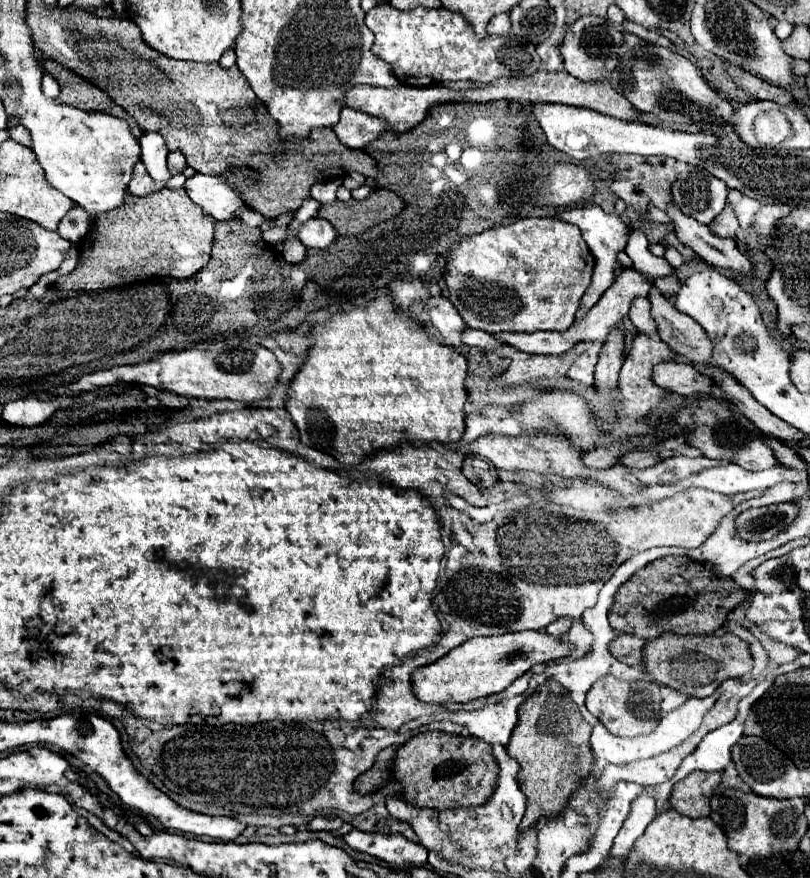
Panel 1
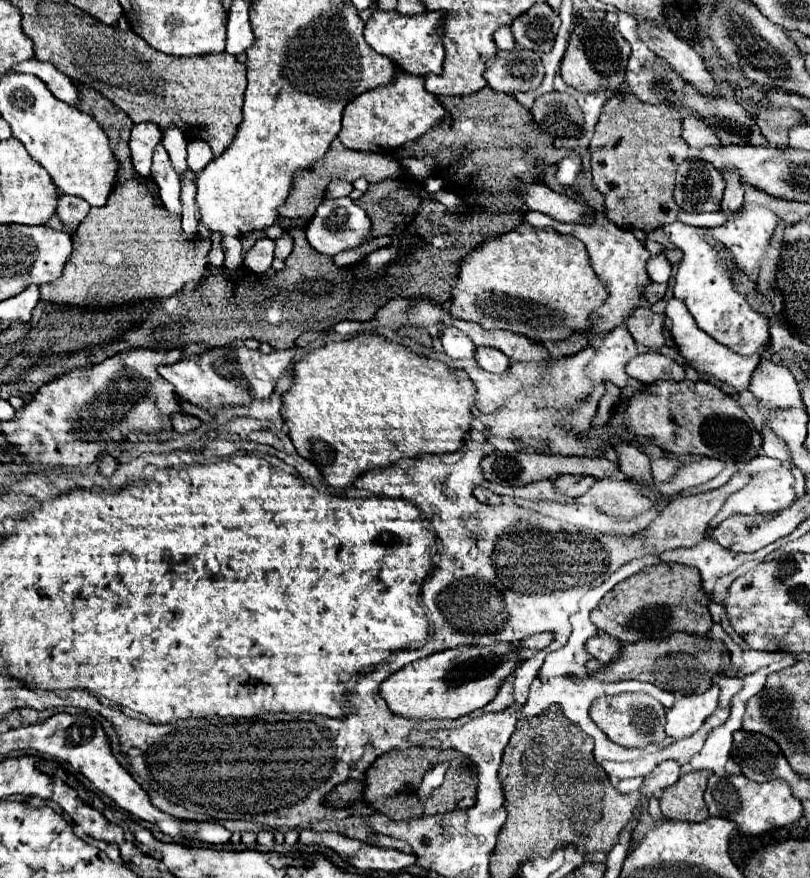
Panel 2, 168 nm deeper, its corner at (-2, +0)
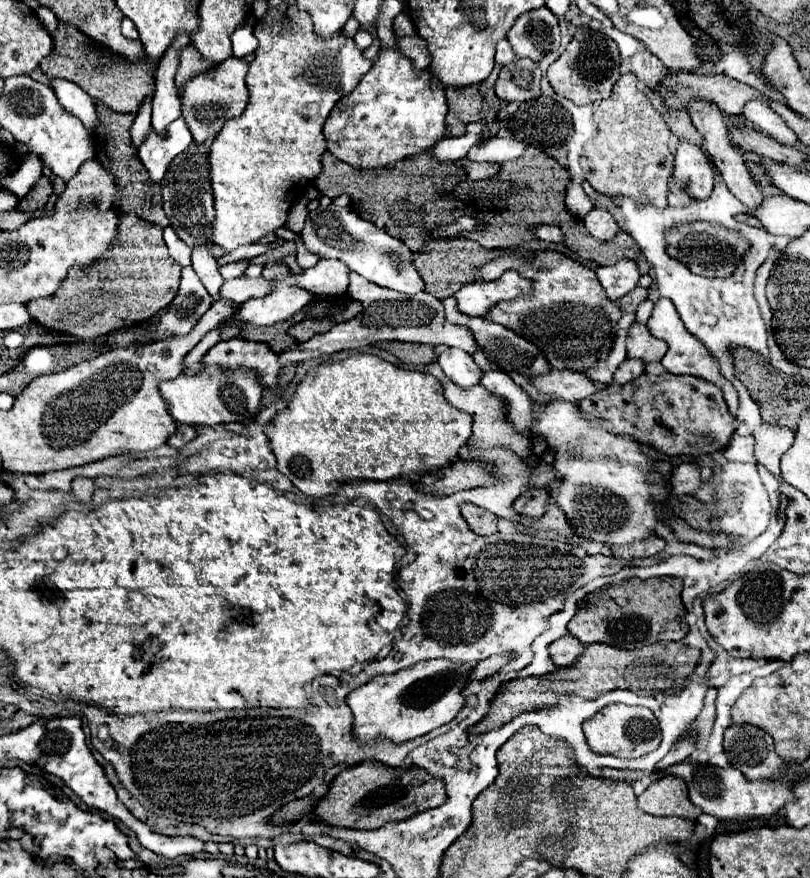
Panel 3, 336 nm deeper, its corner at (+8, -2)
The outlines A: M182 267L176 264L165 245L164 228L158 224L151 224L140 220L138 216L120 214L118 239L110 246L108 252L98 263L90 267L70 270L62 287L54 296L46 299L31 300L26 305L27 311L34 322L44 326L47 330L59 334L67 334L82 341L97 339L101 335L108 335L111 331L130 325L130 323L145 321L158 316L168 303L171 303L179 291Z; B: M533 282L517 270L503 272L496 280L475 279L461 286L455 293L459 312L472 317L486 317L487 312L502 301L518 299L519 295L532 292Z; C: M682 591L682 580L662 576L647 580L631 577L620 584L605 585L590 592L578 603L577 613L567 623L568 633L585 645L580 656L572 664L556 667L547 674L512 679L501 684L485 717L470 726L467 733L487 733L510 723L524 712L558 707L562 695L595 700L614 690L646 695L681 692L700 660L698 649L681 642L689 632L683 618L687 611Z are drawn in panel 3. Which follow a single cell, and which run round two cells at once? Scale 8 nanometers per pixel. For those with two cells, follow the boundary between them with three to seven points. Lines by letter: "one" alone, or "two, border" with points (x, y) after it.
A: one
B: one
C: two, border (680, 641), (656, 642), (632, 649), (614, 647), (607, 643), (599, 642), (585, 645)

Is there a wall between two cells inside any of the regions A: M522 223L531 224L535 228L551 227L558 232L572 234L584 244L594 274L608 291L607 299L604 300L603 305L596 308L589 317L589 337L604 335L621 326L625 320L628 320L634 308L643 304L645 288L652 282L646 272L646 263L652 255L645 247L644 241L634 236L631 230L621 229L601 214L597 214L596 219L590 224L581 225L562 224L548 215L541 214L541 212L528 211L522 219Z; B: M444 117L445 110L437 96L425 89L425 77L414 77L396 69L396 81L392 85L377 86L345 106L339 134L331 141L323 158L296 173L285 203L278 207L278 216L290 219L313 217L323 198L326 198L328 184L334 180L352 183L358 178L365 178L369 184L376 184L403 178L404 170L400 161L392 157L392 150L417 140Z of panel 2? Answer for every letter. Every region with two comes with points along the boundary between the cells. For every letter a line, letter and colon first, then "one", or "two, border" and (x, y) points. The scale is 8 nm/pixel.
A: one
B: two, border (335, 137), (351, 149), (388, 152), (390, 154)

